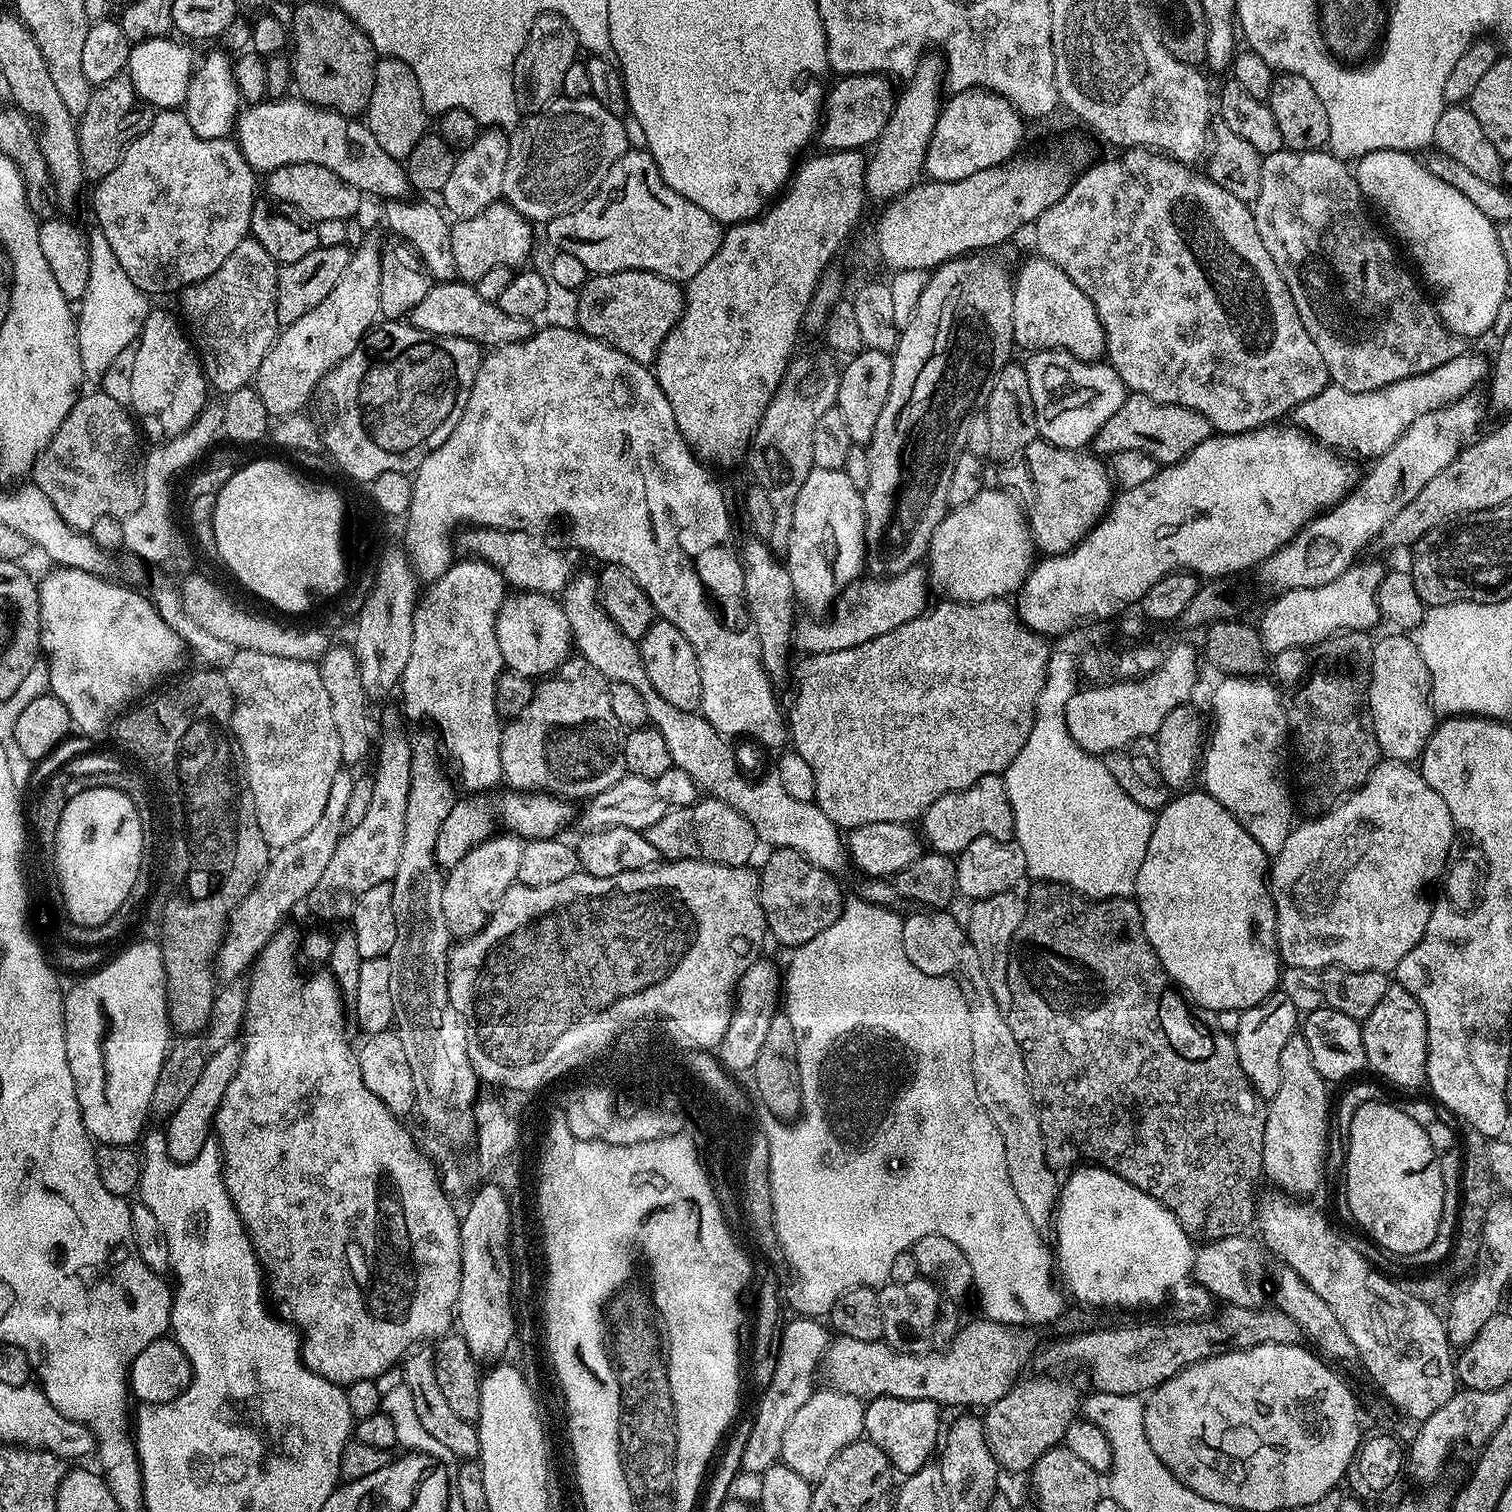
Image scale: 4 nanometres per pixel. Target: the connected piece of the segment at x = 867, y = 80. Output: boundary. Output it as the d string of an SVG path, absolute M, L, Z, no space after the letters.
M880 74L846 76L837 81L837 84L833 83L826 92L818 129L818 144L819 140L821 144L819 147L824 150L841 148L864 150L875 145L892 116L894 94L892 96L891 82L893 81Z

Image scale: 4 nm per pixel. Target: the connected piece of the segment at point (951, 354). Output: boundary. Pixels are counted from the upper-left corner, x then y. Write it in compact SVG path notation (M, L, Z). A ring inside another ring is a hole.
M969 254L967 256L958 256L955 260L947 260L947 262L941 264L939 268L935 269L935 271L925 279L924 289L918 298L918 306L914 306L914 314L910 318L910 322L904 328L899 329L898 339L896 341L896 351L891 353L892 377L890 378L890 394L886 398L886 406L882 406L882 414L878 417L878 426L874 426L872 440L866 445L868 457L870 458L870 482L866 482L866 486L862 490L864 498L864 547L866 549L866 568L873 577L887 578L890 576L897 576L898 574L902 574L907 568L917 567L917 565L925 559L928 544L932 541L934 530L942 522L942 518L948 515L950 511L950 505L948 502L948 495L950 494L950 474L954 474L954 462L958 462L958 458L966 450L966 430L970 430L970 422L974 422L974 418L981 415L981 413L987 409L990 390L994 390L994 382L998 378L998 374L1013 359L1012 352L1014 353L1014 345L1016 342L1016 339L1014 338L1014 276L1013 273L1010 274L1004 269L1002 261L995 260L992 256L995 255Z

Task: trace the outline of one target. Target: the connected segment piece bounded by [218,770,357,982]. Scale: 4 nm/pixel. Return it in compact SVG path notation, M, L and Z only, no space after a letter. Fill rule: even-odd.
M341 770L334 774L334 783L330 785L330 798L326 798L326 810L322 810L322 818L318 818L316 825L306 834L302 834L298 842L290 842L290 846L282 846L271 853L268 869L260 875L260 881L256 883L254 890L240 903L238 911L231 917L224 947L220 949L218 957L218 976L221 981L241 979L250 966L256 963L256 957L261 950L280 931L285 923L284 915L299 900L300 903L307 901L310 890L318 886L318 878L322 878L326 866L330 866L330 858L340 837L345 833L342 818L345 817L345 809L349 805L350 794L353 793L357 779L348 772L351 771Z

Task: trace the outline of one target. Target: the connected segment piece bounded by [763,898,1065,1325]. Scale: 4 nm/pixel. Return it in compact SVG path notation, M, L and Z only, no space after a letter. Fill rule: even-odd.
M857 898L857 900L849 899L845 903L842 914L834 922L834 926L826 926L826 930L822 930L822 934L818 934L818 938L810 938L810 942L806 942L791 953L792 961L788 964L788 972L786 968L782 976L782 1008L790 1018L790 1030L794 1030L794 1038L796 1039L796 1061L798 1062L798 1074L800 1075L800 1115L791 1122L772 1122L772 1125L767 1125L763 1131L766 1134L766 1138L769 1139L770 1148L769 1184L773 1208L773 1229L776 1232L779 1251L784 1251L784 1256L788 1259L789 1266L796 1271L796 1277L792 1280L792 1304L800 1311L797 1313L801 1317L827 1317L828 1312L832 1309L832 1304L846 1290L851 1288L879 1289L888 1280L890 1265L894 1262L894 1258L898 1258L900 1252L909 1251L918 1238L929 1236L930 1234L938 1234L939 1236L950 1238L950 1242L954 1242L954 1246L958 1246L958 1250L962 1250L962 1254L966 1254L966 1262L970 1262L970 1270L972 1271L972 1283L975 1295L980 1295L980 1308L984 1311L981 1312L983 1319L993 1320L999 1324L1006 1324L1010 1320L1008 1312L1012 1316L1016 1316L1020 1312L1021 1318L1025 1320L1025 1322L1023 1321L1025 1325L1052 1324L1059 1318L1060 1311L1064 1308L1065 1297L1059 1291L1056 1293L1052 1289L1052 1280L1054 1284L1053 1255L1050 1253L1049 1245L1047 1248L1044 1245L1043 1238L1040 1237L1043 1236L1041 1229L1036 1228L1034 1222L1030 1222L1026 1210L1022 1210L1022 1202L1018 1202L1018 1194L1014 1194L1014 1186L1010 1182L1010 1174L1006 1166L1006 1150L1002 1146L1002 1134L998 1134L998 1126L994 1126L990 1114L986 1114L982 1102L978 1102L978 1090L974 1090L974 1070L972 1069L974 1049L972 1049L970 1039L970 1010L966 1010L966 998L962 998L962 990L958 990L958 986L952 981L952 977L935 975L931 971L925 970L920 964L912 964L910 958L906 958L906 950L904 949L904 922L901 913L898 914L892 911L896 910L882 904L872 904L869 900L863 898Z

